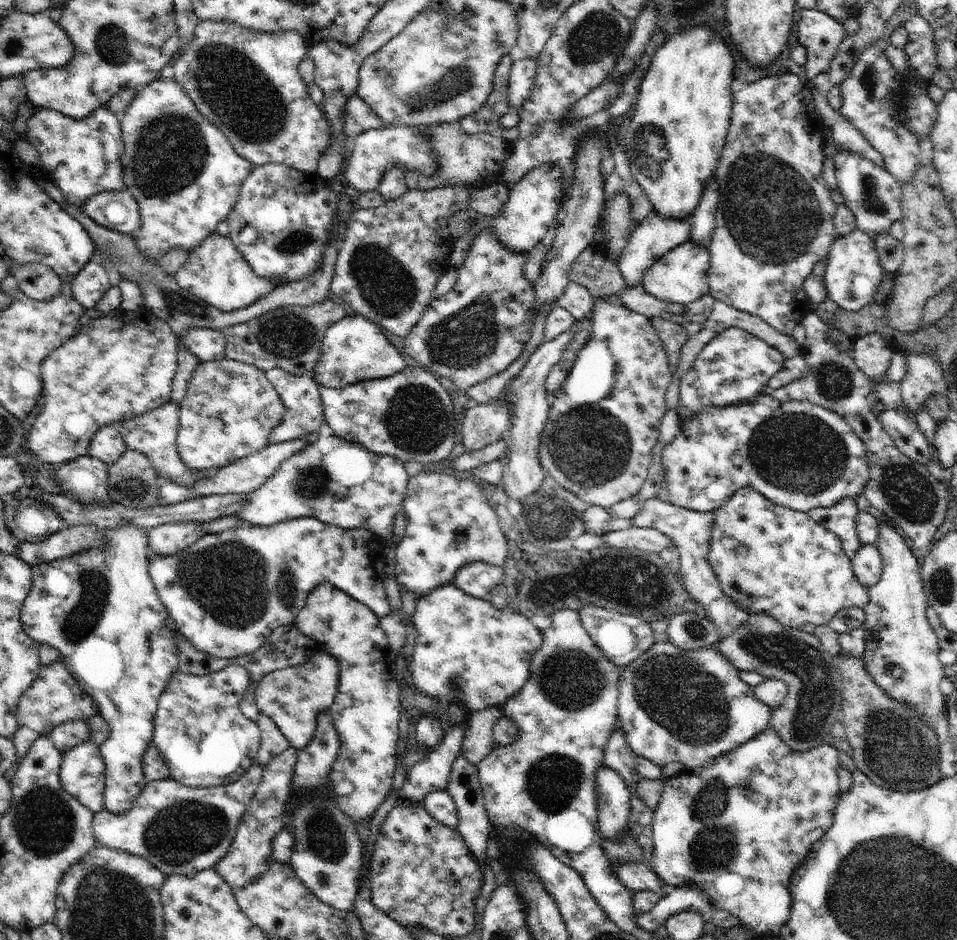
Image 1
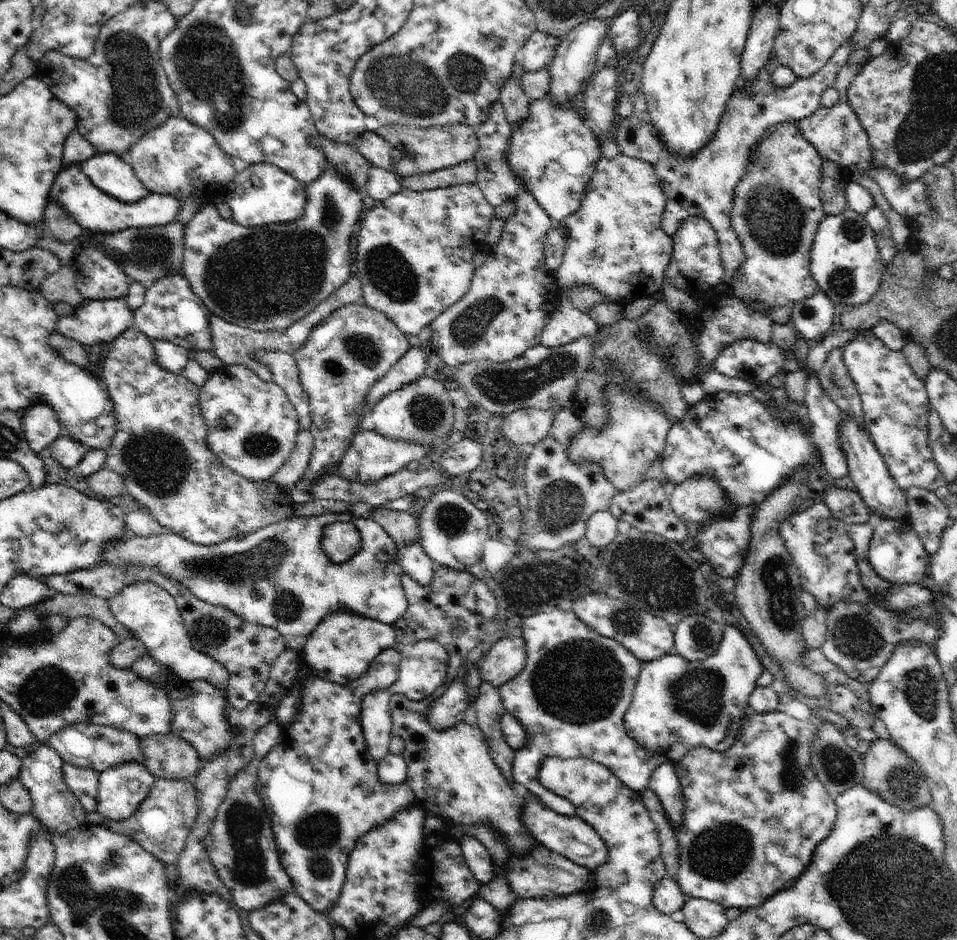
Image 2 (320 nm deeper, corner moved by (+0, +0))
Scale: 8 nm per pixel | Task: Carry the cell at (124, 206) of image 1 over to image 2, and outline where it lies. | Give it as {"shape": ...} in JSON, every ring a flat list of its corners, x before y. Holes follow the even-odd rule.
{"shape":[[81,163,66,165,55,178,50,199,58,203,84,229,92,233,117,233,129,228,159,227,178,218,180,201,174,195,152,193,140,202,120,202,100,190,82,171]]}

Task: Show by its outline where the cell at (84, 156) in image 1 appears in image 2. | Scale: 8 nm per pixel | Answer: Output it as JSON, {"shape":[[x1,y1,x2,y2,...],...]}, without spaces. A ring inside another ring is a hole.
{"shape":[[96,153,81,162,81,167,100,190,120,202,137,203,152,194,136,176,126,158,120,158,114,153]]}

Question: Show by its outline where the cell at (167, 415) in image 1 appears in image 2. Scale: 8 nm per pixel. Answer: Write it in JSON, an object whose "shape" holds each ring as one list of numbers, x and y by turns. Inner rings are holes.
{"shape":[[136,327,127,328,111,345,110,351,101,359,103,369,102,382,113,400,116,416,116,432,110,448,107,450,107,457,104,466,113,470,122,477,126,492,128,492,136,502,144,504,145,509,151,512,156,522,160,523,164,529,170,530,176,535,183,536,186,540,195,542,199,545,213,545,219,542,234,538,236,535,247,535,264,528,265,526,280,522,285,518,294,515,295,503,289,498,287,490,283,490,273,481,251,481,244,478,240,473,234,472,228,468,219,458,210,450,207,426,201,409,199,392,200,387,188,380,182,374,174,374,172,371,163,369,157,363,157,354,154,350,152,340,144,336]]}

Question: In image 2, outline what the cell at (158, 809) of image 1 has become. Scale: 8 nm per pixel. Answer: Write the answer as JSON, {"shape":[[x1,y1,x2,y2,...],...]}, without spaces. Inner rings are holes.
{"shape":[[157,778,148,796,130,818,123,821,107,820,104,826,112,832,137,840,145,851,151,852,164,865,177,864,199,811,199,801,193,784,193,778,186,781]]}

